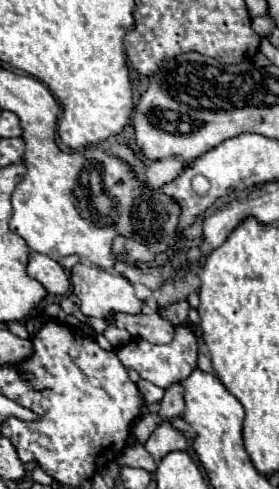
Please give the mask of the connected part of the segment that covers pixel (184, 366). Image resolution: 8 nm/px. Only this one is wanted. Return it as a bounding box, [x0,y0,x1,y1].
[117,322,199,388]

